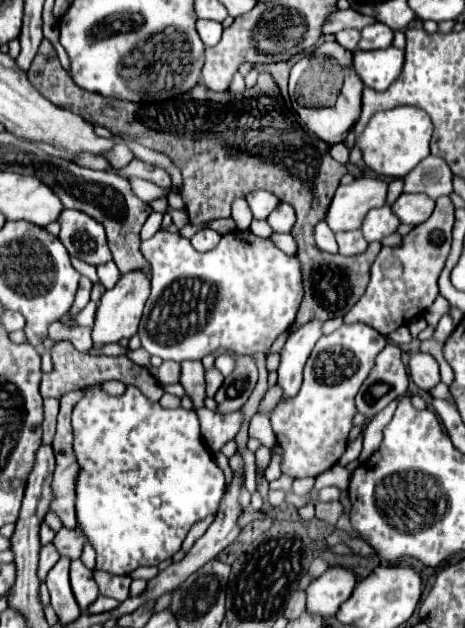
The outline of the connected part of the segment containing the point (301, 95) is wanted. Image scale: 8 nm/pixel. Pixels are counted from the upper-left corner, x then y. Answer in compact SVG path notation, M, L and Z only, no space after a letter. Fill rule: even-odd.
M330 40L314 48L314 54L300 58L290 72L290 98L294 110L300 120L328 144L344 142L360 118L364 82L354 70L352 56L354 52L338 46L336 40Z

